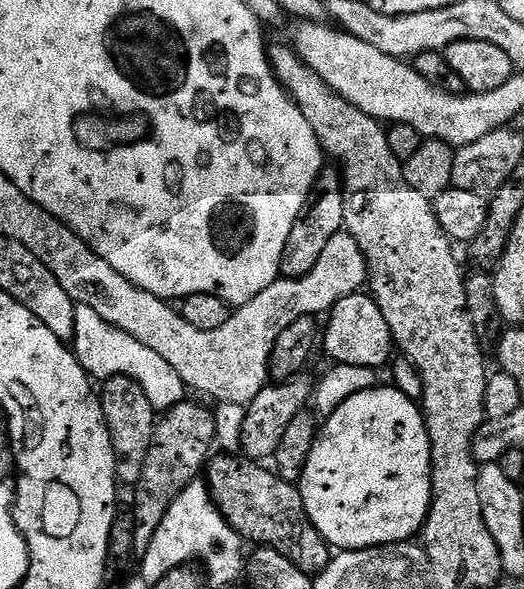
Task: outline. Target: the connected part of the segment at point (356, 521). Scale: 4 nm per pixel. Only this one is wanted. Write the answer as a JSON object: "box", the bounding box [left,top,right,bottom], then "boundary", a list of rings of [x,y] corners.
{"box":[299,387,433,551],"boundary":[[[396,387],[381,388],[351,395],[351,399],[324,418],[299,482],[311,523],[315,523],[319,535],[337,551],[398,545],[400,541],[416,538],[433,502],[431,443],[425,414],[420,404],[407,399],[403,391]]]}

